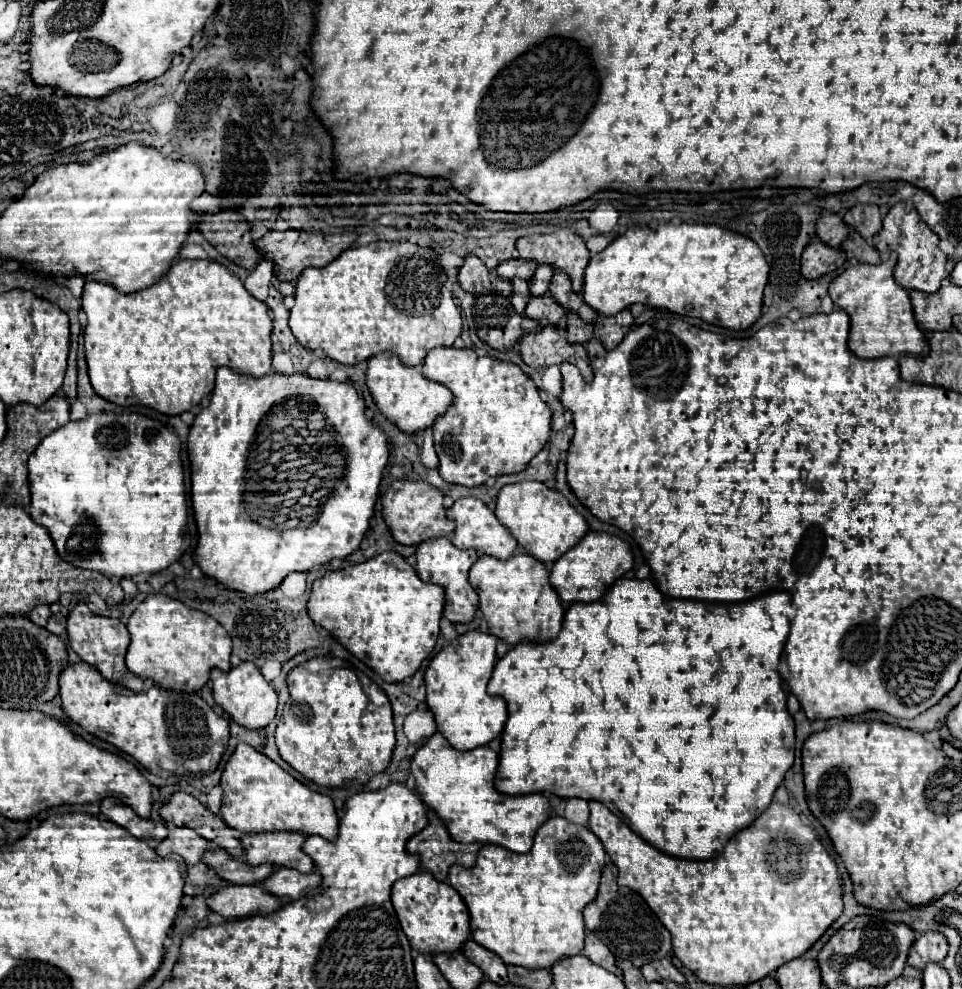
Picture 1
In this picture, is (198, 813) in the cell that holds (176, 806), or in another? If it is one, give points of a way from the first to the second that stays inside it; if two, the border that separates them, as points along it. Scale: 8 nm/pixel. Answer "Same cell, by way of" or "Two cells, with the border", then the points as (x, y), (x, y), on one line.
Same cell, by way of (185, 809)

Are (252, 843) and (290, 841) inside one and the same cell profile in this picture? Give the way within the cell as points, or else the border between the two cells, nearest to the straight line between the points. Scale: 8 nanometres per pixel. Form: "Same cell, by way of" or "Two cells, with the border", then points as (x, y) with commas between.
Same cell, by way of (271, 841)

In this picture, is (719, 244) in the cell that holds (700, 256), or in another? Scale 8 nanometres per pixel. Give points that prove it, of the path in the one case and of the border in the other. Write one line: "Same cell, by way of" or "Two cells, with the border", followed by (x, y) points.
Same cell, by way of (707, 251)

